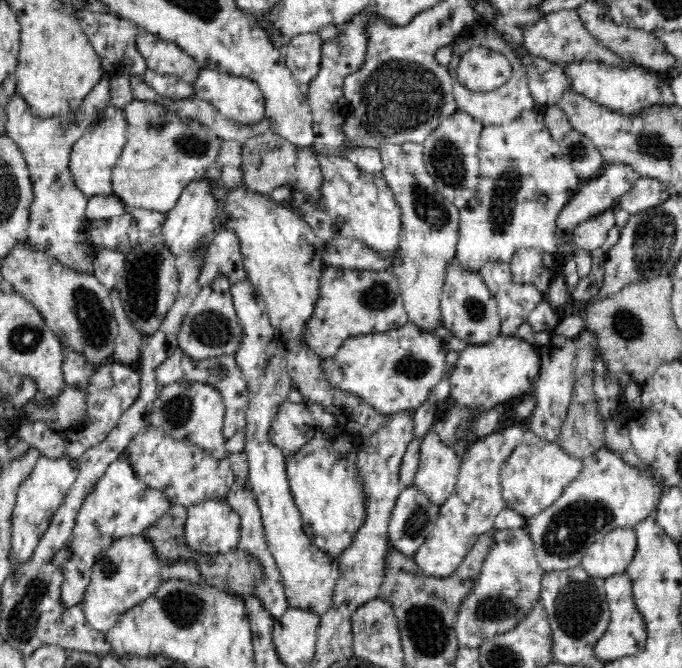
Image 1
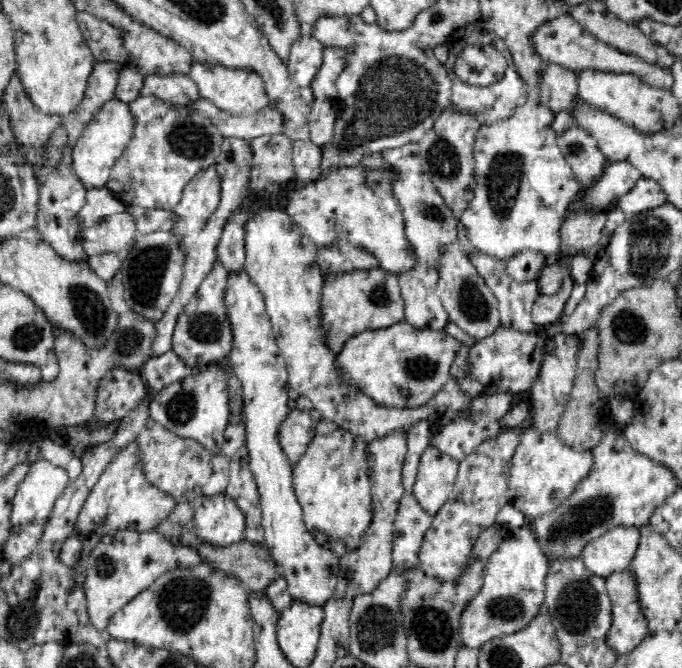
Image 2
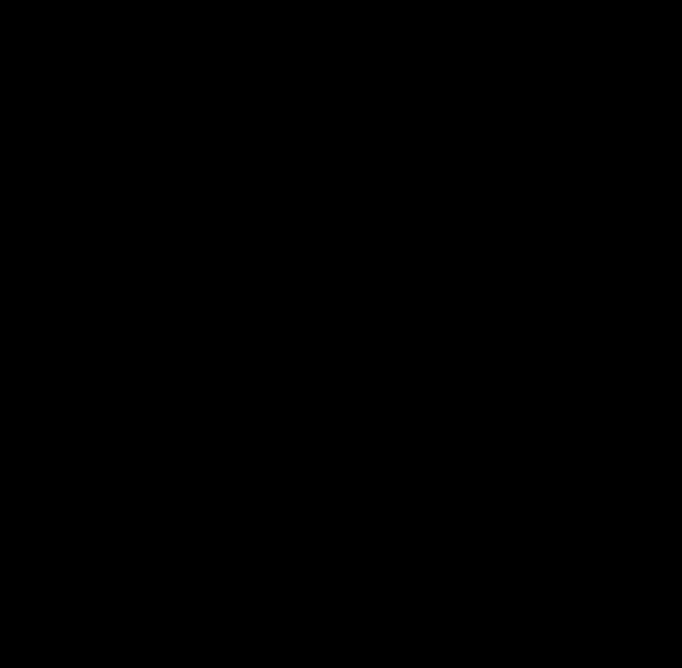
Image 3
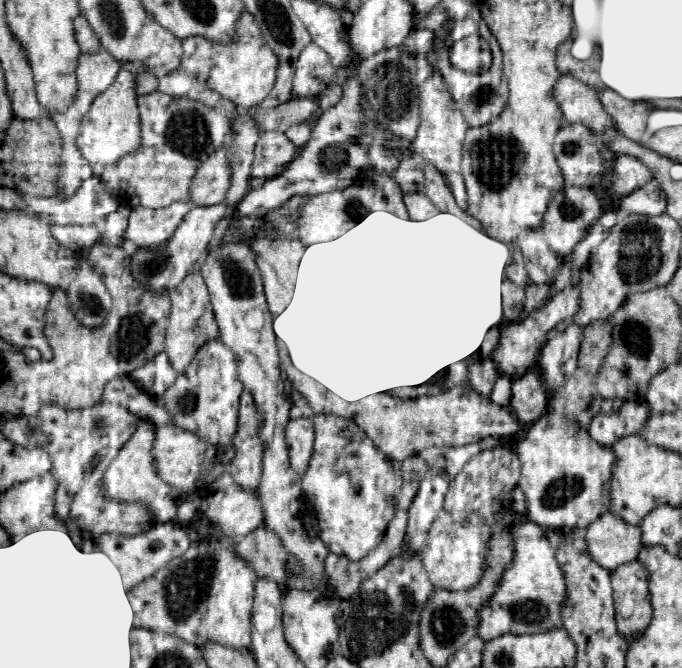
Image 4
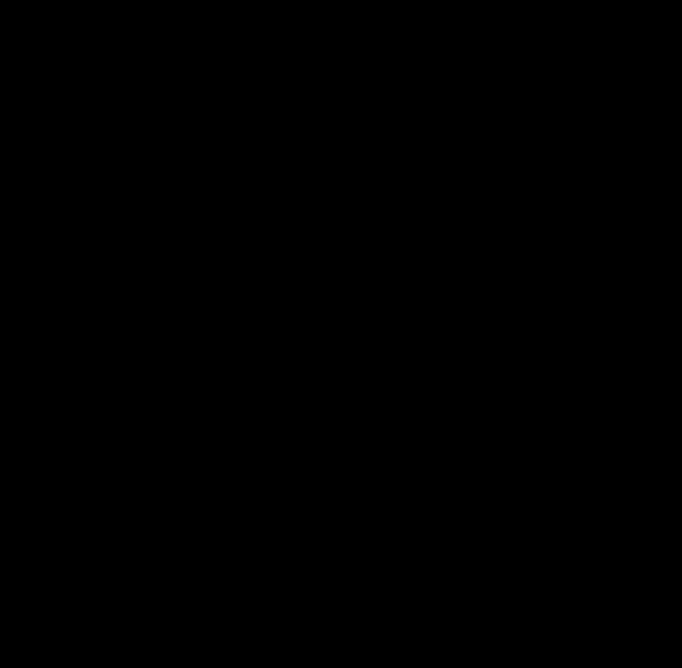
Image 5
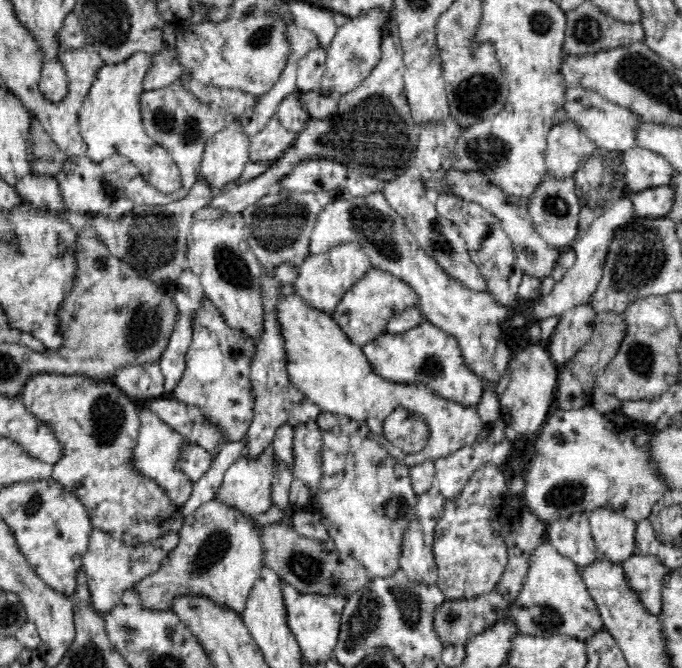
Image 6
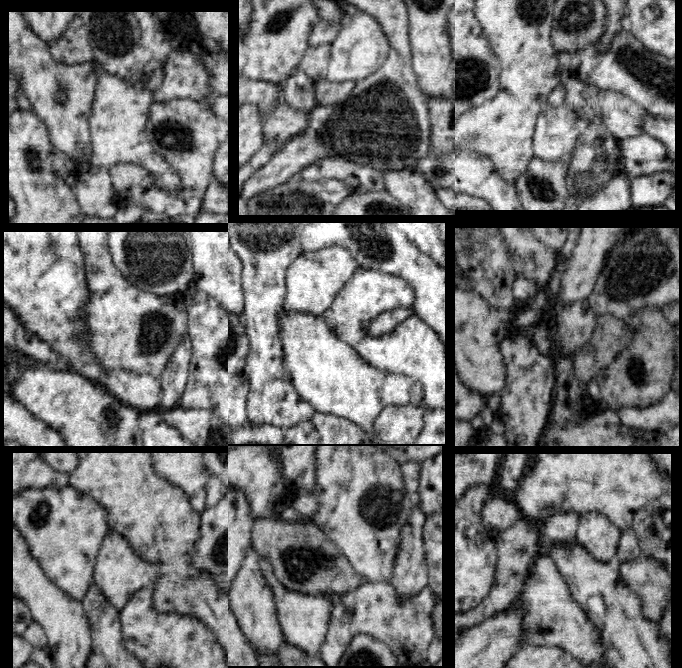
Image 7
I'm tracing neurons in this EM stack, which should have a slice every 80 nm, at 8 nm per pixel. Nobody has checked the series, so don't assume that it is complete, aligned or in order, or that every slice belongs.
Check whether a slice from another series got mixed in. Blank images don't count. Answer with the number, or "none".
none

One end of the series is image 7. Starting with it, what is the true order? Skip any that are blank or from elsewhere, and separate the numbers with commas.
7, 6, 4, 2, 1

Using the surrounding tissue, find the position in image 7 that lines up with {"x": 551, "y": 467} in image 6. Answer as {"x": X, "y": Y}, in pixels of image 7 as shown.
{"x": 539, "y": 475}

